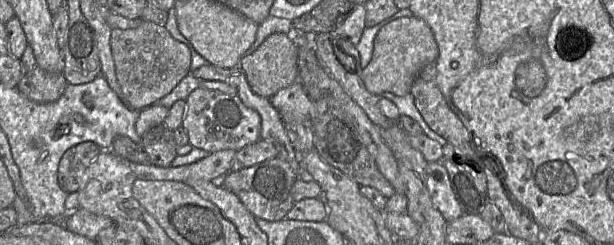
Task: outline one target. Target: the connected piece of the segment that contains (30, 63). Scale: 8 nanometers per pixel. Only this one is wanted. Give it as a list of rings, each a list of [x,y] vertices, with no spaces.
[[[30,45],[20,60],[22,76],[17,89],[21,94],[36,103],[55,102],[62,96],[68,85],[63,73],[49,73],[41,69]]]

